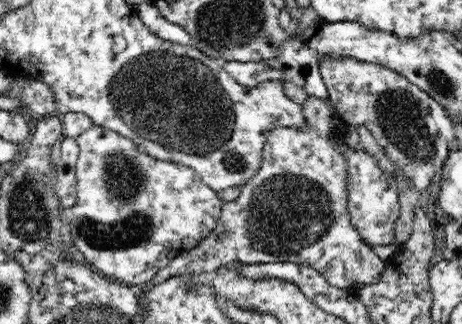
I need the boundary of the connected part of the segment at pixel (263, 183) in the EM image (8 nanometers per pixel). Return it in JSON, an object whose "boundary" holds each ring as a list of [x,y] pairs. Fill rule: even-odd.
{"boundary":[[[308,96],[301,105],[301,108],[302,114],[306,117],[306,125],[300,127],[300,129],[276,128],[270,132],[263,149],[262,165],[260,165],[258,173],[255,173],[250,181],[246,181],[246,183],[240,187],[240,194],[235,201],[223,203],[221,217],[218,219],[216,228],[212,231],[211,235],[206,237],[205,241],[199,242],[197,246],[194,246],[192,249],[181,252],[178,257],[175,257],[170,261],[167,267],[160,269],[160,271],[156,273],[156,276],[149,281],[149,284],[152,285],[152,287],[160,285],[160,283],[164,283],[164,281],[171,279],[172,277],[190,276],[191,274],[199,275],[201,272],[214,271],[228,265],[282,262],[309,266],[311,269],[316,270],[320,276],[323,276],[330,285],[340,289],[346,288],[359,291],[367,285],[372,285],[380,281],[380,277],[382,277],[382,273],[385,271],[386,267],[385,260],[380,258],[379,255],[373,251],[372,247],[366,245],[362,238],[360,238],[360,234],[358,234],[358,231],[351,223],[351,216],[348,212],[347,163],[346,158],[337,148],[338,142],[344,142],[342,135],[347,124],[338,115],[335,105],[330,99],[320,99],[319,97]]]}

